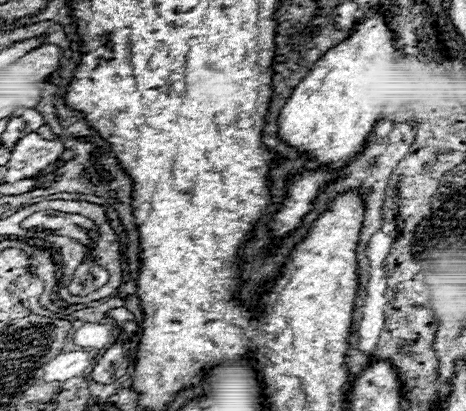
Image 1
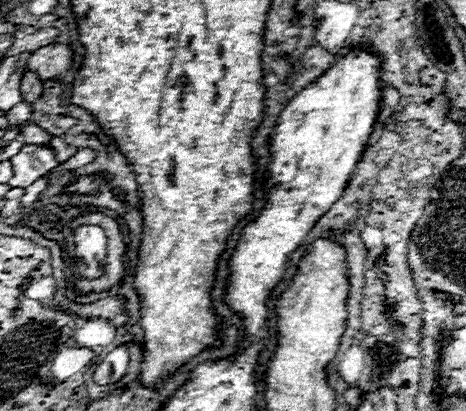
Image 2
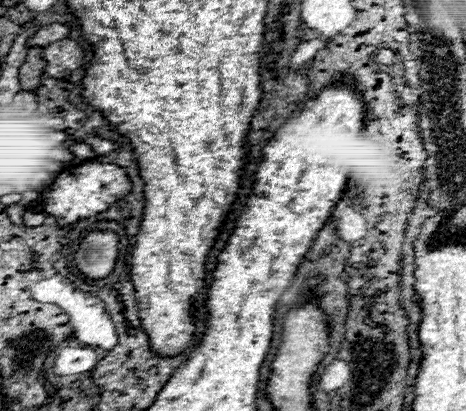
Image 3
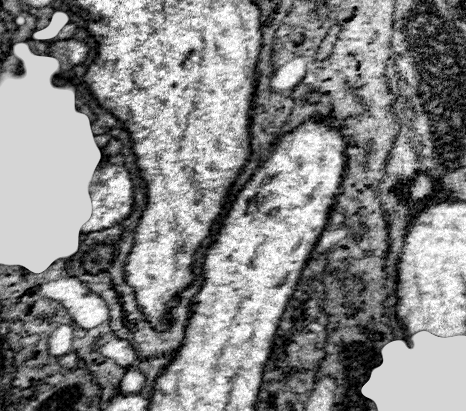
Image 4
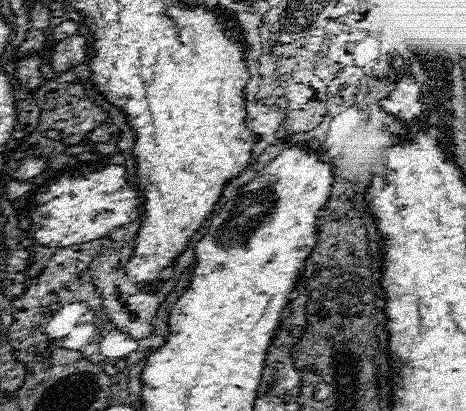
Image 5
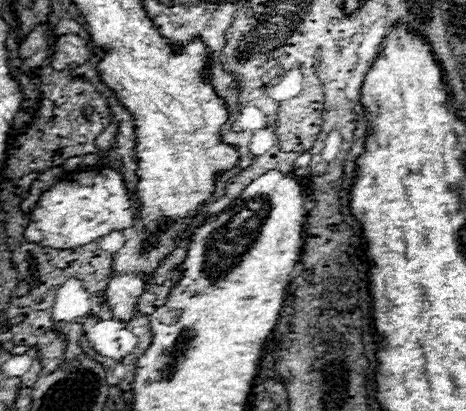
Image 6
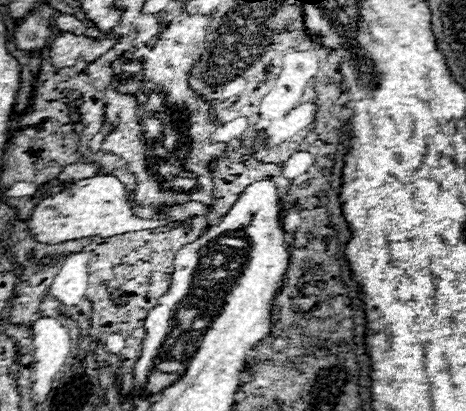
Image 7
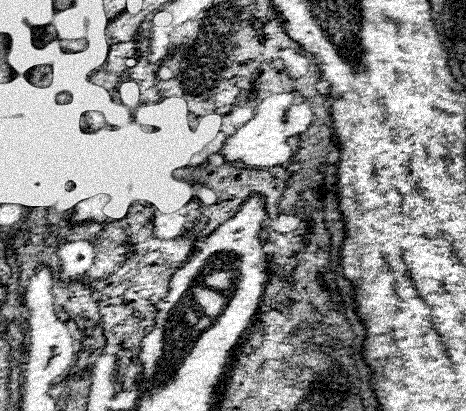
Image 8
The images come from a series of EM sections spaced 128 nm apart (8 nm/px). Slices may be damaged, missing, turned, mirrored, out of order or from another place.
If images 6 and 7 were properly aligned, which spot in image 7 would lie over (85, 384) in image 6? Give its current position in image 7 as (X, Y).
(85, 384)

